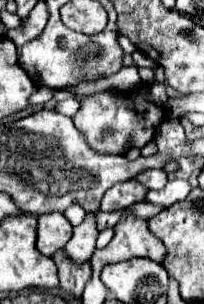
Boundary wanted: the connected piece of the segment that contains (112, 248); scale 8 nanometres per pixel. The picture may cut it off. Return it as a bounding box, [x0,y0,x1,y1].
[96,214,166,272]

